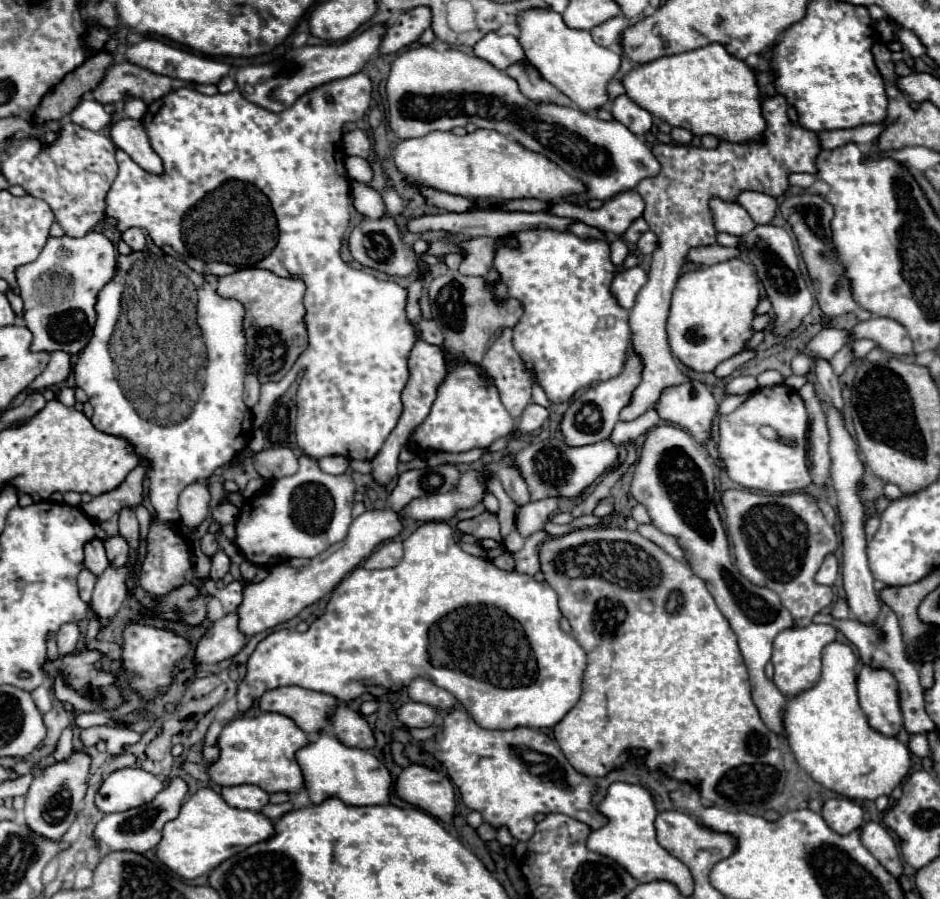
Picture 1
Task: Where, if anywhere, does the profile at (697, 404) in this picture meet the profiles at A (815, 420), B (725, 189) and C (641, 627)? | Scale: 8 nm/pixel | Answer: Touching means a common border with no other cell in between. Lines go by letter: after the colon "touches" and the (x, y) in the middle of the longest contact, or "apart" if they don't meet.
A: apart
B: touches (667, 386)
C: apart

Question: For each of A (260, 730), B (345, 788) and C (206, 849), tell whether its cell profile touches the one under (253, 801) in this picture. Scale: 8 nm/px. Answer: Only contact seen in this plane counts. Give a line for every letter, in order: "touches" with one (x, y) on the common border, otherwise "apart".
A: touches (246, 783)
B: apart
C: touches (233, 806)

